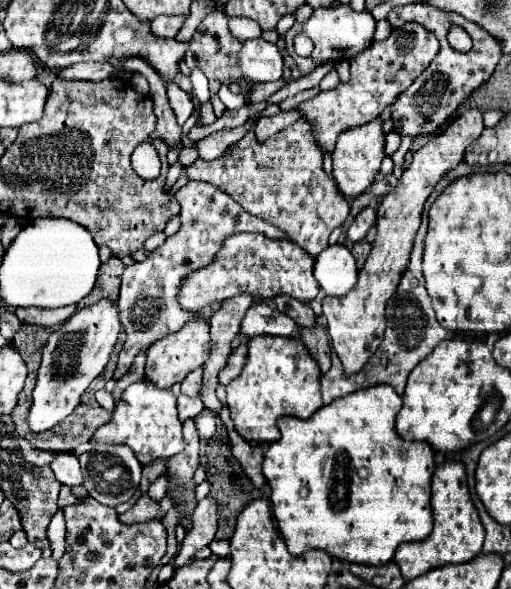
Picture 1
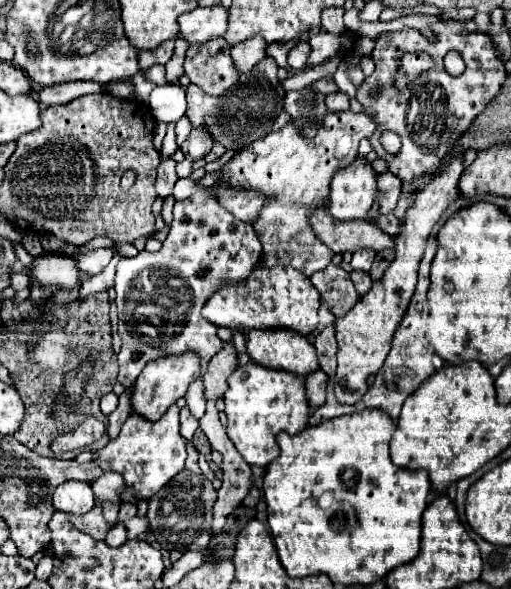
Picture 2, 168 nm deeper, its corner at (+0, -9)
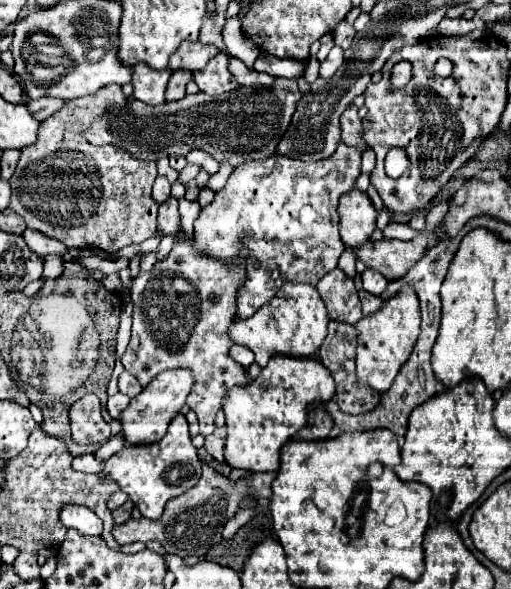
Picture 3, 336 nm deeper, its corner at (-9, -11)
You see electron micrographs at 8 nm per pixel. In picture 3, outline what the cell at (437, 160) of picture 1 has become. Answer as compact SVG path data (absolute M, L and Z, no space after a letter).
M403 287L403 291L389 299L379 313L373 313L361 321L357 321L357 375L359 383L367 383L379 393L391 387L403 363L409 359L413 345L419 335L419 299L415 297L413 287Z

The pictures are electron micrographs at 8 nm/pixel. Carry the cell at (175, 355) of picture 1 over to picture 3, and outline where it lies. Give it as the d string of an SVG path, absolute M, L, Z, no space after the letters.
M171 369L171 371L159 373L147 387L143 387L143 391L137 397L131 399L125 411L121 411L119 421L121 421L123 439L129 445L149 445L159 441L165 435L169 421L185 405L185 399L191 393L191 387L193 387L193 379L191 379L191 371L187 369Z

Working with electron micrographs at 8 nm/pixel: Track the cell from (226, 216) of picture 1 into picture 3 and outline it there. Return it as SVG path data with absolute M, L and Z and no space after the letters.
M189 239L175 245L169 257L149 273L139 271L133 283L133 329L121 363L143 387L165 369L193 369L195 383L191 391L195 393L189 395L187 405L197 413L201 435L213 433L215 415L221 409L227 389L249 383L245 369L229 357L233 341L227 335L227 327L235 315L237 289L245 279L245 259L241 255L235 263L225 263L197 255L195 243Z

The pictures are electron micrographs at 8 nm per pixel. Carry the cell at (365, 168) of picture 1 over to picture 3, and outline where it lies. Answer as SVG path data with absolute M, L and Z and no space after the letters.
M357 189L343 195L339 201L339 235L345 247L357 249L369 241L371 233L375 231L377 211L369 197Z

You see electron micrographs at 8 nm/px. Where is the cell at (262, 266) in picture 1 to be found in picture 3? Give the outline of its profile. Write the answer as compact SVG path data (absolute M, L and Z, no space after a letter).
M283 283L279 293L267 301L253 317L233 321L229 335L235 343L249 347L255 353L255 363L265 367L275 355L313 357L327 335L329 313L315 287L307 283Z

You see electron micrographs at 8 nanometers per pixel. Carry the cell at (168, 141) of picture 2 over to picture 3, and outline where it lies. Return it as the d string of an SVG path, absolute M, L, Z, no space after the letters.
M157 177L155 179L155 185L153 185L153 199L157 205L169 201L171 197L171 183L165 179L165 177Z

